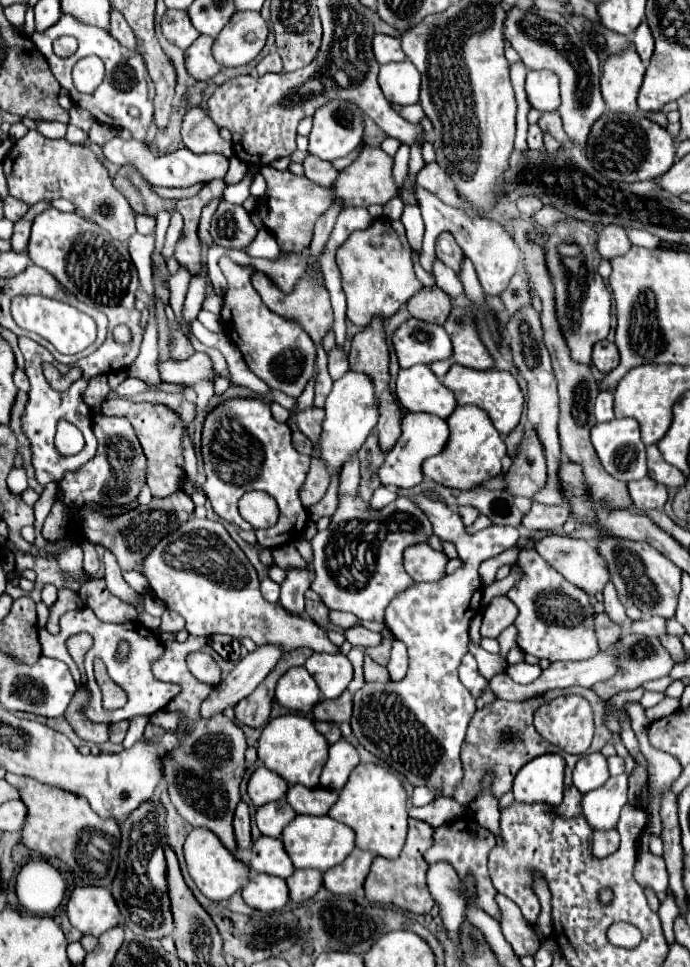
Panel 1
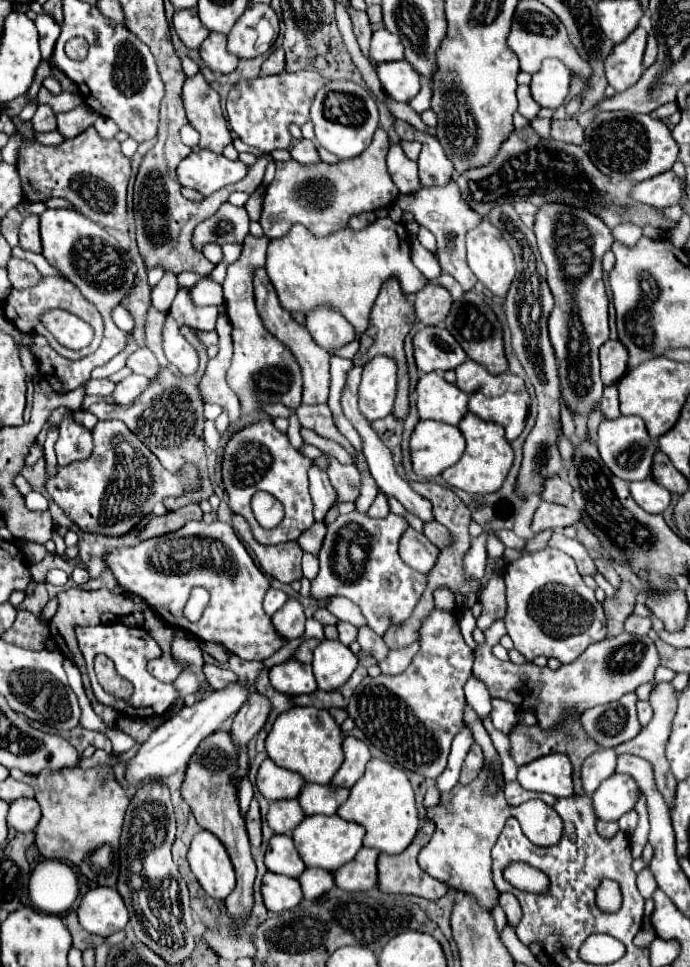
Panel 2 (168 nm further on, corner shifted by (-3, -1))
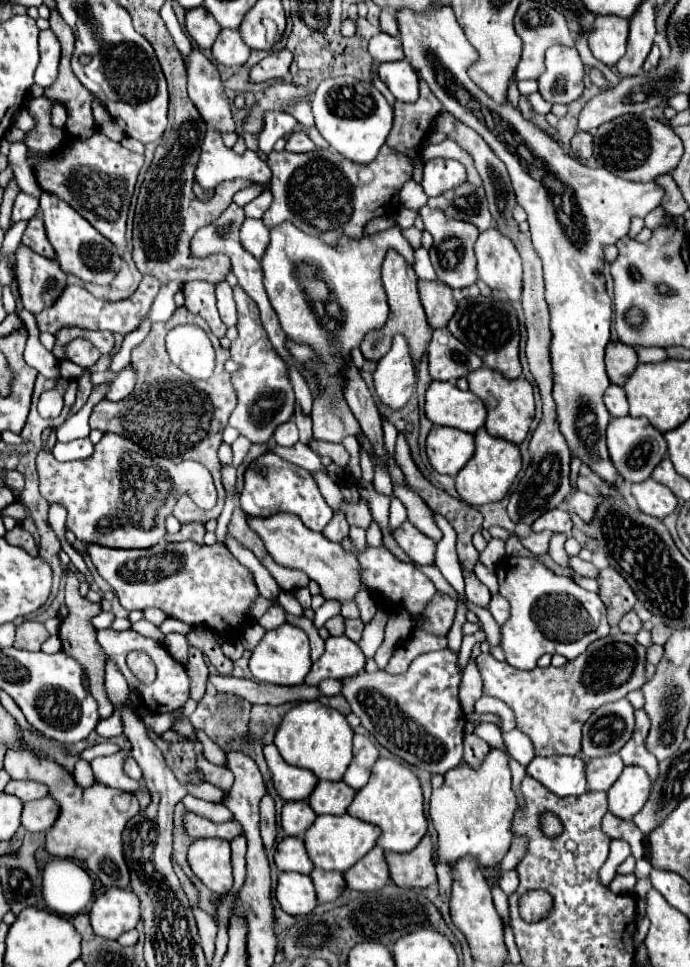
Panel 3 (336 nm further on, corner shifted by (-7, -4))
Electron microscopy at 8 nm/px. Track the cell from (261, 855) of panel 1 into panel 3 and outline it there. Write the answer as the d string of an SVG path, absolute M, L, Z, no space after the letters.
M287 836L279 842L277 854L275 854L275 864L281 872L301 872L301 874L311 874L315 868L305 844L299 836Z

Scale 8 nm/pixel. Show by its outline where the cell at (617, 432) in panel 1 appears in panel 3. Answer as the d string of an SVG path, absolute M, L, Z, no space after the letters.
M613 418L607 426L607 448L613 464L617 466L621 478L625 482L643 482L651 476L653 468L663 460L667 454L667 442L663 434L647 420L647 418Z

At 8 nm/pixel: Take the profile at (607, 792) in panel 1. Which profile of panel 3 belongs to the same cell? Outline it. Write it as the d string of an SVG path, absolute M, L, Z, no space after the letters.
M625 766L621 778L609 788L609 812L631 820L641 810L651 792L651 780L641 766Z

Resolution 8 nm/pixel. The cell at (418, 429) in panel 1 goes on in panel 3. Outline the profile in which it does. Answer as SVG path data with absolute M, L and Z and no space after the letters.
M433 426L427 438L427 454L439 474L455 476L473 456L475 440L459 428Z

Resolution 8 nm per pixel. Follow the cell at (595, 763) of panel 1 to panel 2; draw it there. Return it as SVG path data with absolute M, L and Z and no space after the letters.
M599 749L585 759L581 769L581 781L587 795L591 795L601 785L601 781L615 773L615 759L617 755L613 749Z

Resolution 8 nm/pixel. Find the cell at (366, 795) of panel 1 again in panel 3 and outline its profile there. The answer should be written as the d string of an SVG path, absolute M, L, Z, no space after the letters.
M379 758L375 762L369 782L361 790L357 790L357 796L351 802L347 814L379 826L383 832L377 840L377 846L383 846L383 850L409 852L419 844L419 840L427 832L427 818L423 812L423 790L419 778L401 762L387 758Z

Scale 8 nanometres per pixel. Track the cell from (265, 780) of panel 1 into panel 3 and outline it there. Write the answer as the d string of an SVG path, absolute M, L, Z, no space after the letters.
M265 744L263 756L273 774L273 786L283 800L289 802L289 800L307 800L309 798L309 794L313 792L313 788L317 784L317 778L313 776L313 772L287 764L281 758L281 754L277 752L275 744Z

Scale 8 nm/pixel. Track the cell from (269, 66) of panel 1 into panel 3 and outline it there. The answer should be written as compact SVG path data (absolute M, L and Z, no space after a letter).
M287 48L279 50L279 52L273 52L271 56L263 58L259 64L255 64L251 68L251 74L249 74L249 80L259 84L259 82L267 82L267 80L275 80L275 78L283 78L287 76L289 72L289 66L291 66L291 52Z

